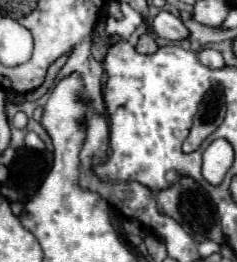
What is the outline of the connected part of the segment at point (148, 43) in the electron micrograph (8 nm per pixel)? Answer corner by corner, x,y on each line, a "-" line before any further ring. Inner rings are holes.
143,34
143,36
139,38
139,42
135,44
135,50
137,50
139,54
153,54
157,48
159,48
157,42
155,42
151,36
147,36
147,34

